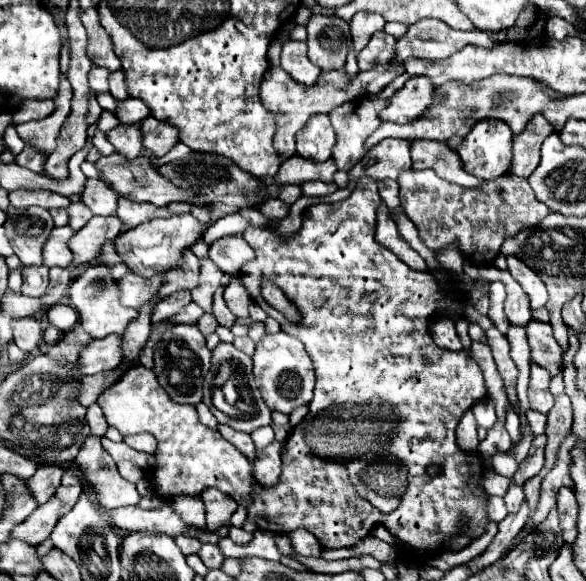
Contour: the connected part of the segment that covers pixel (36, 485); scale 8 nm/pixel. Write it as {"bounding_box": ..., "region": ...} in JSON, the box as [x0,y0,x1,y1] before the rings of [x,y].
{"bounding_box":[27,464,63,504],"region":[[[41,464],[35,472],[35,476],[31,476],[27,480],[27,484],[31,484],[31,492],[35,492],[35,500],[39,500],[39,504],[45,504],[51,496],[55,496],[59,484],[61,484],[61,476],[63,476],[63,468],[57,464]]]}

